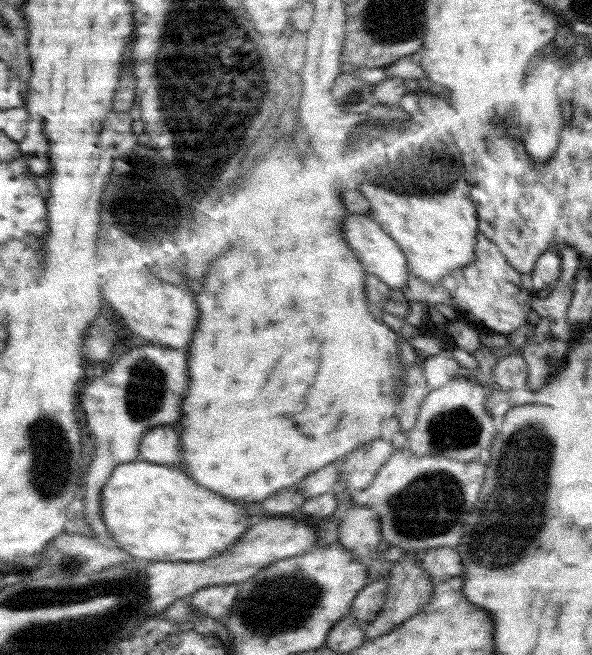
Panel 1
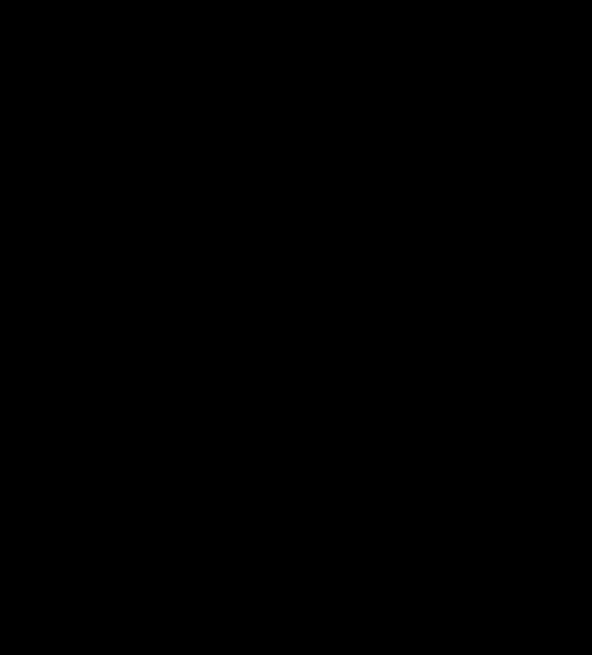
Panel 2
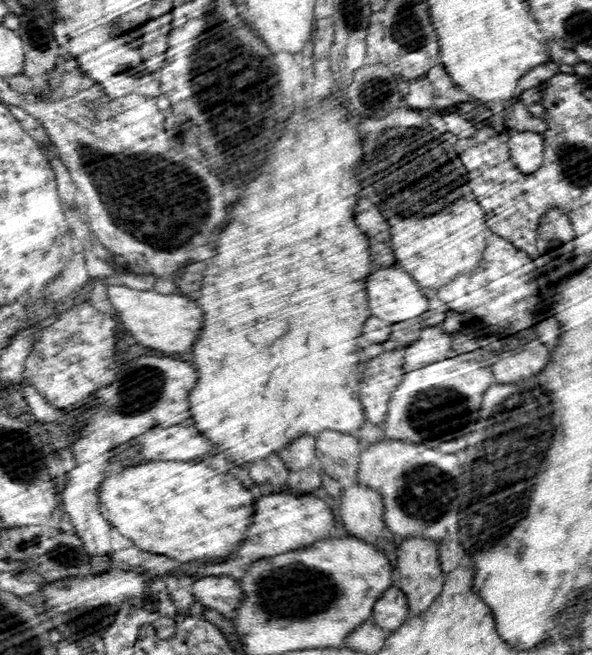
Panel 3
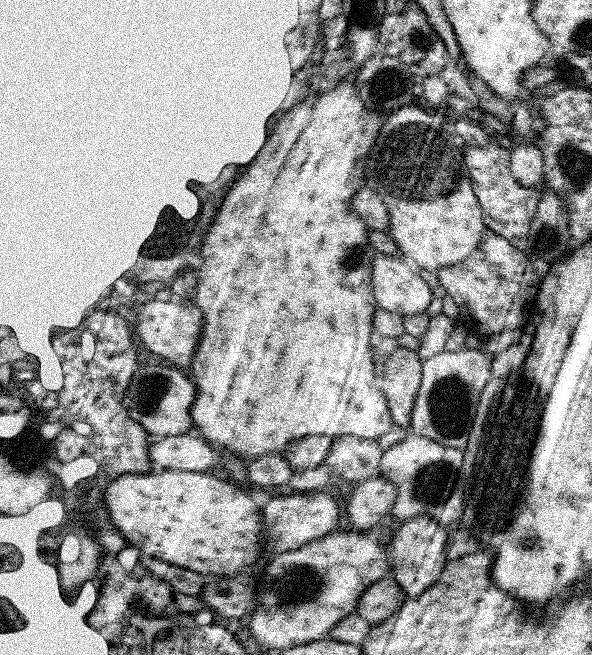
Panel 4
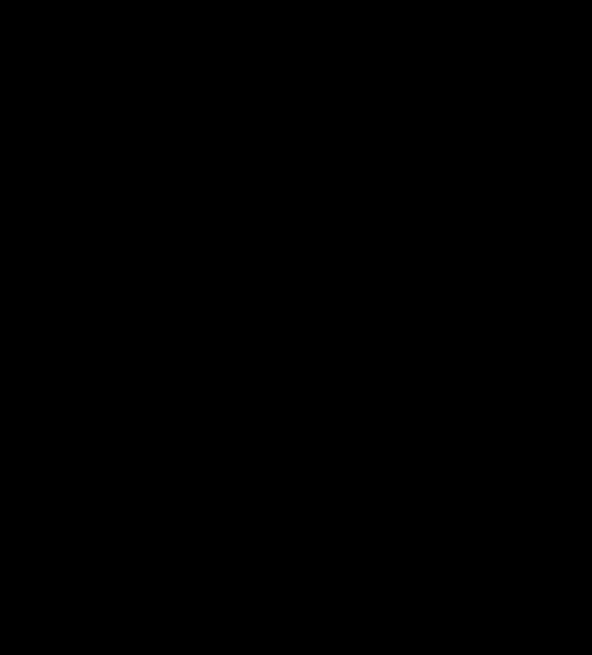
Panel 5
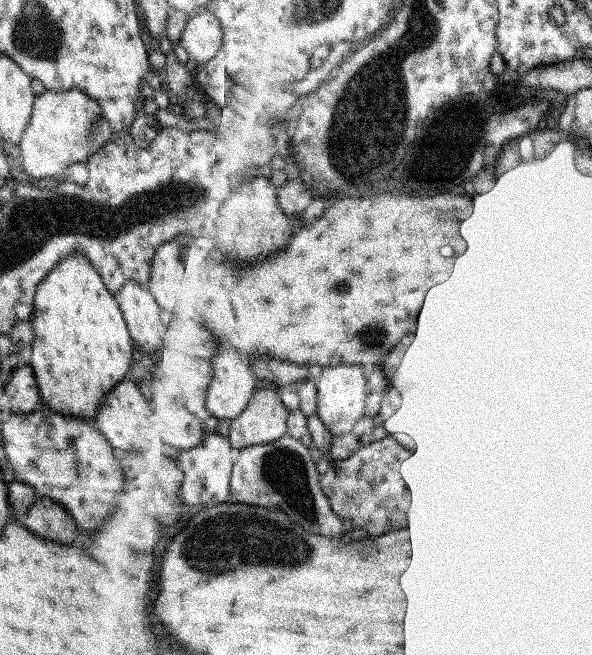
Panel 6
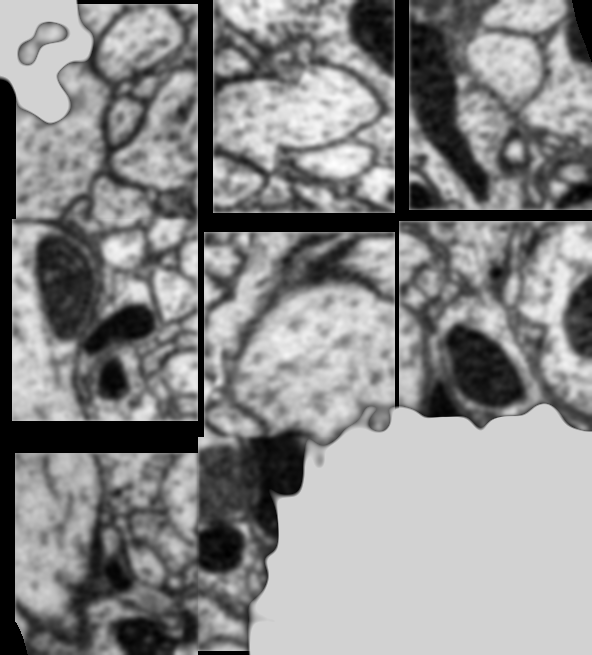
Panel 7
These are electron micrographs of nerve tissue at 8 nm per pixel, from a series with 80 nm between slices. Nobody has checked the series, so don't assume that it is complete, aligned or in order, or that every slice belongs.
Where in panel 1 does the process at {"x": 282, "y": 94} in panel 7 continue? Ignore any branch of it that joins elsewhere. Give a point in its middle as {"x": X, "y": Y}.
{"x": 156, "y": 512}

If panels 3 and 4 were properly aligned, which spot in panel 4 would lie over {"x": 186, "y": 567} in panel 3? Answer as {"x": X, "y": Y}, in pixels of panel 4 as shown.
{"x": 185, "y": 570}

